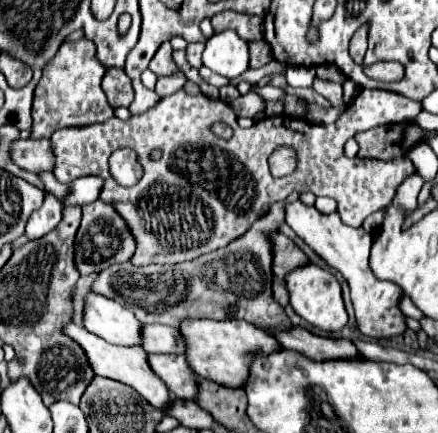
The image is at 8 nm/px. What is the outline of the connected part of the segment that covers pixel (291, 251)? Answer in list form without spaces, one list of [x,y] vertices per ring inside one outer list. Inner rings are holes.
[[[275,232],[271,234],[271,250],[273,250],[273,298],[281,304],[287,306],[289,298],[287,298],[287,290],[285,290],[285,276],[297,268],[307,264],[307,256],[303,254],[303,250],[289,240],[285,234]]]

